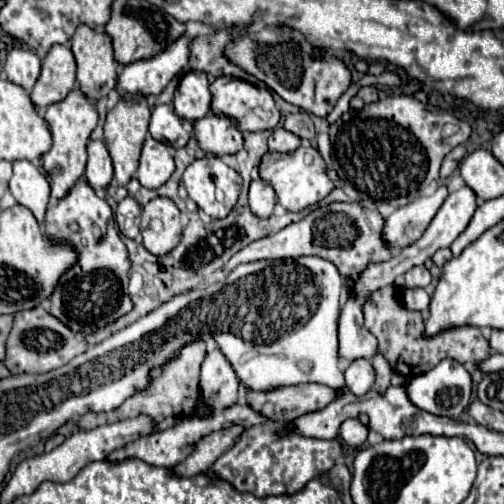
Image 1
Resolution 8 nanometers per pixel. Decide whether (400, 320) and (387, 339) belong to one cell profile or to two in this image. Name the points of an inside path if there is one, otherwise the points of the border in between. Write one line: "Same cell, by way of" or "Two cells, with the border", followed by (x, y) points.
Same cell, by way of (392, 330)

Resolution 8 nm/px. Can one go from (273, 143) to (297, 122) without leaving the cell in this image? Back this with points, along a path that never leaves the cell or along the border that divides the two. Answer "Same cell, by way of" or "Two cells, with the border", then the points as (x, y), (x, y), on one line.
Two cells, with the border (284, 127), (286, 131), (290, 131), (290, 133), (293, 133), (294, 135), (300, 137), (300, 139), (303, 139), (303, 142), (305, 144)

